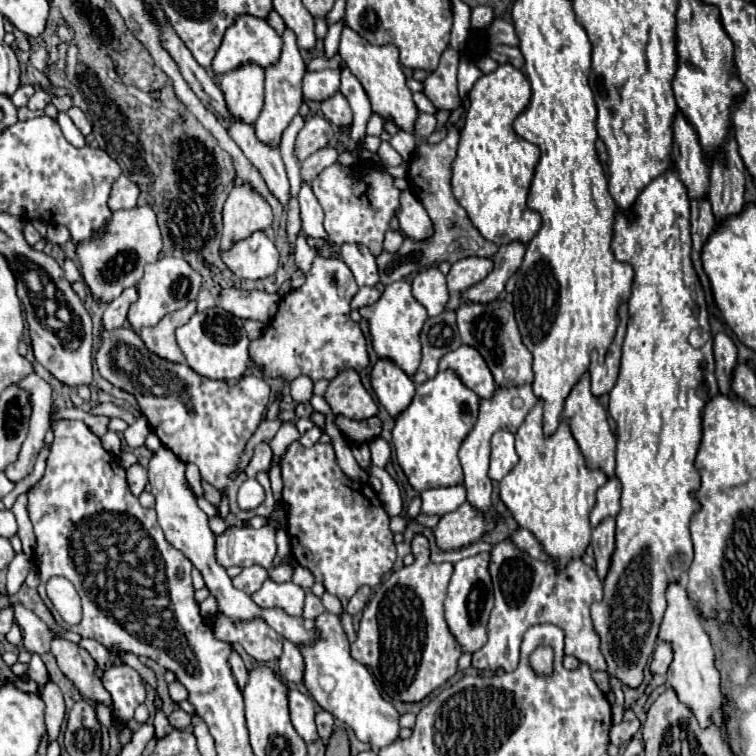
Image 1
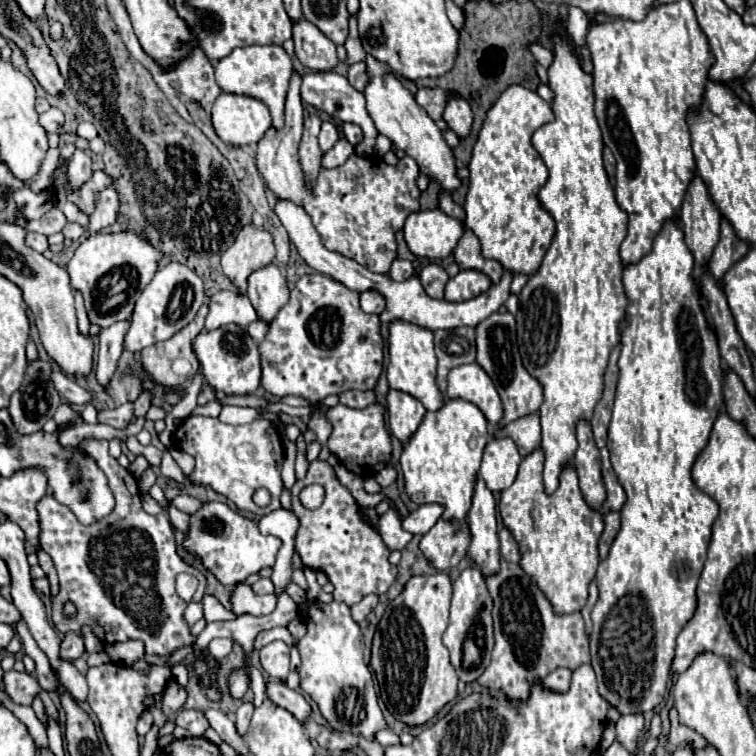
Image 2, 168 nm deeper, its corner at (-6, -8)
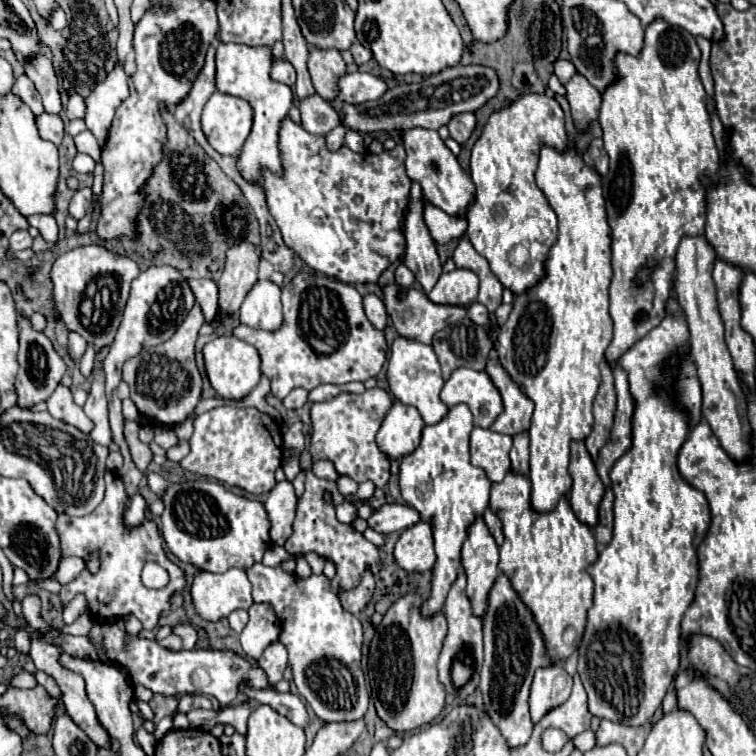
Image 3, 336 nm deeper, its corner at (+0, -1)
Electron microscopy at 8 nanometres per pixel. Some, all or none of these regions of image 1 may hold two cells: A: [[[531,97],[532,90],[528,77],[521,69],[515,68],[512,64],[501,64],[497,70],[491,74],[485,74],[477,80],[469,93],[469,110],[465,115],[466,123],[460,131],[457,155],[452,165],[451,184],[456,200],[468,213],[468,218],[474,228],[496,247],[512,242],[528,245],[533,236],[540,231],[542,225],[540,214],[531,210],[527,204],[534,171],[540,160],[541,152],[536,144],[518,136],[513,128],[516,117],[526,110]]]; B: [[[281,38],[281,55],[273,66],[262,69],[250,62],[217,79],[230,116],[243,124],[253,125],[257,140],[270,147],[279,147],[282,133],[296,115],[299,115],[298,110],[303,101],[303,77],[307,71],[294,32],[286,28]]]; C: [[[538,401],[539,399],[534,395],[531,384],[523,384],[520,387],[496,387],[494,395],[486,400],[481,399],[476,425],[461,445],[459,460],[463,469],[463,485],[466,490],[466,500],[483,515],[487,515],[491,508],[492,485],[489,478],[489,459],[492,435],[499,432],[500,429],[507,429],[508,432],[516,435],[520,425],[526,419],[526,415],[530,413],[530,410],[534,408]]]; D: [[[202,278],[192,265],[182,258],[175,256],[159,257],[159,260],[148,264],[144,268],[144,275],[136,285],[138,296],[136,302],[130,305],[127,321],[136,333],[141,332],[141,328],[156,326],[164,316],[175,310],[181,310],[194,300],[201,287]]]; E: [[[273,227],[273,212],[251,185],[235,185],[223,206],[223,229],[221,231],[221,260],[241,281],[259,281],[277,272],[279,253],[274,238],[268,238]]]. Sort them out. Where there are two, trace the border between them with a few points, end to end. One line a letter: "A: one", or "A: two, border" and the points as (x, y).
A: one
B: two, border (265, 69), (263, 105), (253, 125)
C: one
D: one
E: two, border (269, 232), (255, 231), (244, 239), (238, 240), (221, 253)

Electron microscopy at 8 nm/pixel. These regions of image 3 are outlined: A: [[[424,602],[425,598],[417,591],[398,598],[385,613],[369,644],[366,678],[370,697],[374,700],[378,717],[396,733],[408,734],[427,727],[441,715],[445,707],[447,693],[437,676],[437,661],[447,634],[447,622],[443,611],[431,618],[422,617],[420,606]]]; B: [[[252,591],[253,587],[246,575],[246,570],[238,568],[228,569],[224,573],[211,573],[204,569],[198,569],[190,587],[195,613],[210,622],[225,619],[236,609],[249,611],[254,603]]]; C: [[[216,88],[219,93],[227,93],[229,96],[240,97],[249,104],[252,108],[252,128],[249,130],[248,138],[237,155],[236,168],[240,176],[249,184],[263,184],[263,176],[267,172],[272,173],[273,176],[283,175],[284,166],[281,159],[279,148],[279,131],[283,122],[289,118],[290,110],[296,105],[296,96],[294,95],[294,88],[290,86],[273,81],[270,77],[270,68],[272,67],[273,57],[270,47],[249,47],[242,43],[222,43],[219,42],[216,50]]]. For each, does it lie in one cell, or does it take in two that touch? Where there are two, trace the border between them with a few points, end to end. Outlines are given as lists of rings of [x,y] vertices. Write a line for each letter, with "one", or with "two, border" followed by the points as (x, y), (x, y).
A: one
B: one
C: one

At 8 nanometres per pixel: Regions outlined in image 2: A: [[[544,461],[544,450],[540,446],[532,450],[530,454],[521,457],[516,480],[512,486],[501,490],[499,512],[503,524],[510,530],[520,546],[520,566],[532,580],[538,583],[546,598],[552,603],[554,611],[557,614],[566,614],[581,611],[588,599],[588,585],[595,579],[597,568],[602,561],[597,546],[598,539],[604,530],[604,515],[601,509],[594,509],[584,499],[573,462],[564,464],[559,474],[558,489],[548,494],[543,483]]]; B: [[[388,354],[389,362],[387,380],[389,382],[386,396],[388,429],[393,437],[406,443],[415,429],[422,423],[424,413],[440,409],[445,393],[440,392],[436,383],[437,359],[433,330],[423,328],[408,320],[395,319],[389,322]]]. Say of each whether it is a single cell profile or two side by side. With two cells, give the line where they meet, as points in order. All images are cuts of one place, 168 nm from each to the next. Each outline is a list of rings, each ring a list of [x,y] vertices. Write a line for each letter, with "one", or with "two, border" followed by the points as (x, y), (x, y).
A: one
B: two, border (390, 389), (400, 389), (413, 395), (427, 410)

